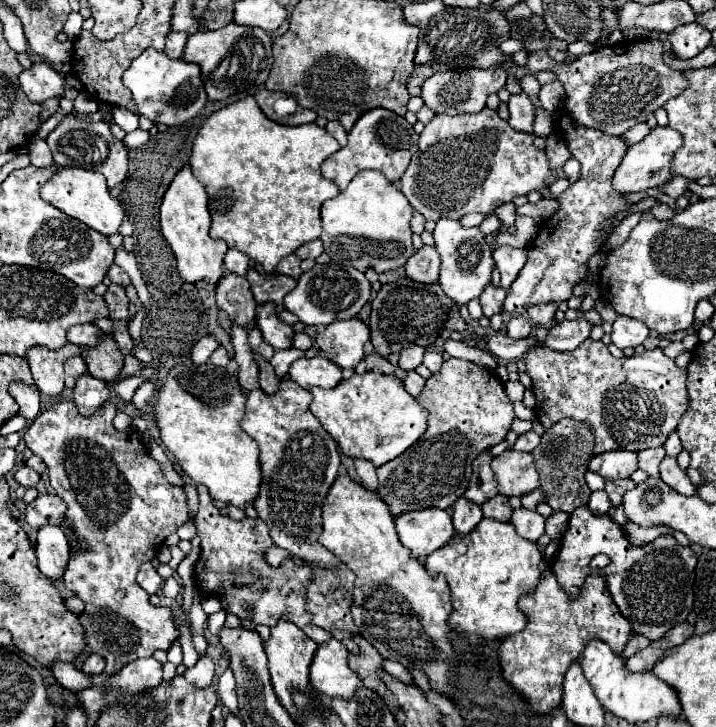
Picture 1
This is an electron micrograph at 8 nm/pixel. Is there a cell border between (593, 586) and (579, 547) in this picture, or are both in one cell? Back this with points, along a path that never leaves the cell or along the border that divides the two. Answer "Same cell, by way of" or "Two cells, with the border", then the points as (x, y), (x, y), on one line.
Two cells, with the border (566, 590), (571, 596), (575, 597), (589, 574), (601, 575), (606, 578), (609, 592), (615, 604)

